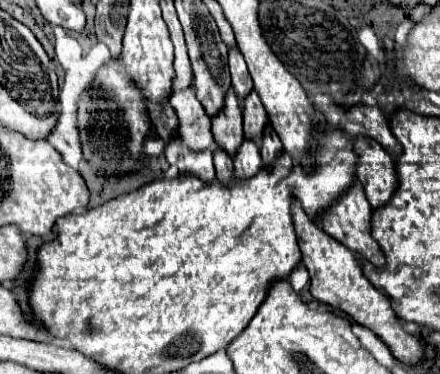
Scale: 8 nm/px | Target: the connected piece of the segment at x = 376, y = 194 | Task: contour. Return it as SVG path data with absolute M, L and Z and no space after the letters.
M366 138L354 140L354 152L358 154L356 176L364 186L370 206L378 210L390 202L398 188L396 162L378 142Z

